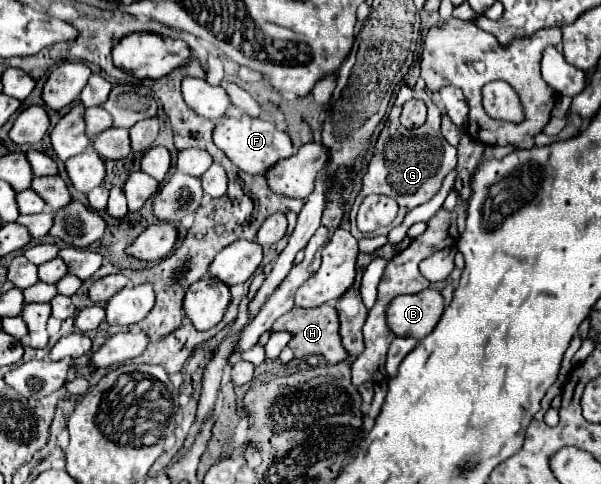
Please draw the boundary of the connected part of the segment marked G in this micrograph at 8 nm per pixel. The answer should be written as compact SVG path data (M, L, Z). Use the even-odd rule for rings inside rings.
M403 86L399 90L399 96L395 100L395 106L389 114L389 122L387 126L381 130L379 138L377 138L377 144L375 144L375 152L373 152L373 158L369 162L369 168L367 168L367 174L363 176L363 188L351 208L351 232L353 236L359 240L363 238L363 232L357 230L357 224L355 224L355 214L357 214L357 208L359 204L363 202L365 196L369 194L385 194L383 190L389 190L387 196L395 198L397 204L399 204L399 214L397 218L385 228L385 234L399 226L405 218L405 214L409 210L413 210L415 206L431 200L437 190L441 188L443 184L443 178L455 168L457 164L457 148L451 146L443 136L441 136L441 130L439 130L439 124L441 124L441 112L439 112L439 106L431 100L431 96L425 92L425 90L411 90L409 86ZM413 98L421 98L425 100L429 112L427 112L427 122L415 130L407 130L405 126L399 124L399 114L401 114L401 108L405 102L413 100Z

